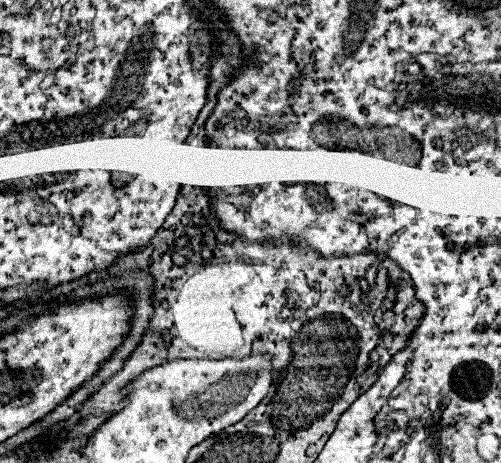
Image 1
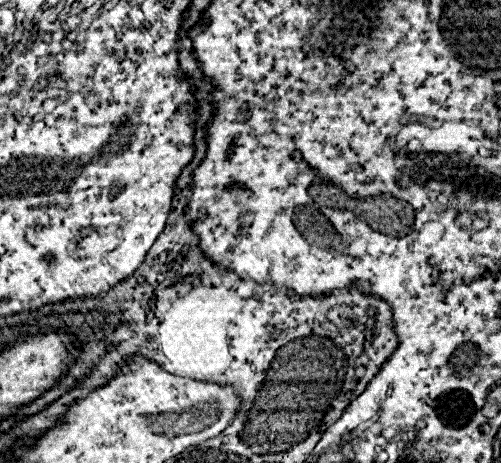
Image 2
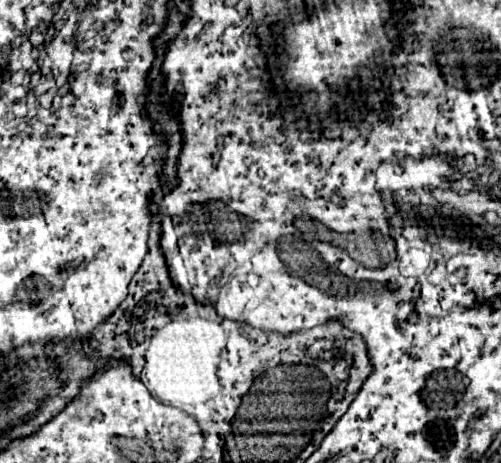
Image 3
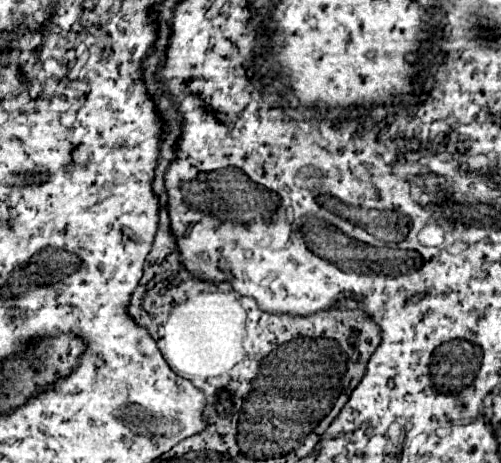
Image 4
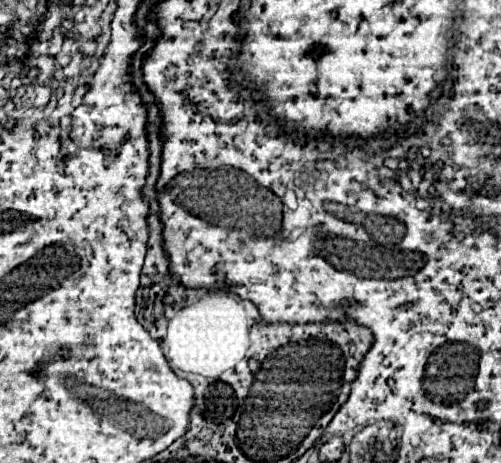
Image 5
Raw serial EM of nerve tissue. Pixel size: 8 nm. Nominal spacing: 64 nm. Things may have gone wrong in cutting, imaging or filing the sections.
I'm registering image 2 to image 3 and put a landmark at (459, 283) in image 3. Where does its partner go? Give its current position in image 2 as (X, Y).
(476, 254)

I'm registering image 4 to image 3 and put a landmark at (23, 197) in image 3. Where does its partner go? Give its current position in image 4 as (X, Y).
(40, 170)

